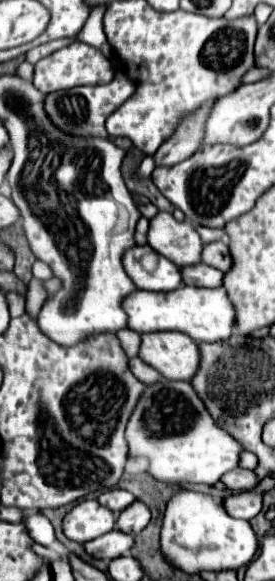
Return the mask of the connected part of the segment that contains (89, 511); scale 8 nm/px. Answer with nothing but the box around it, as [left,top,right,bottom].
[63,499,117,543]

